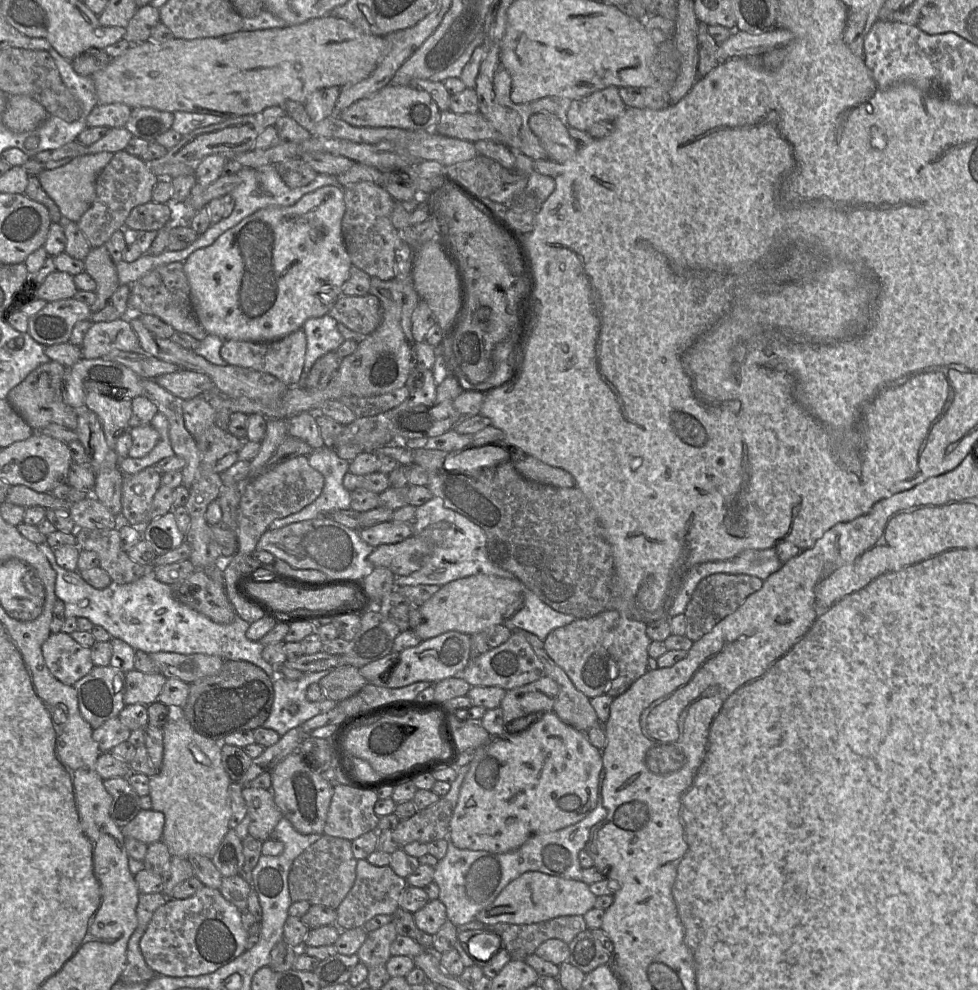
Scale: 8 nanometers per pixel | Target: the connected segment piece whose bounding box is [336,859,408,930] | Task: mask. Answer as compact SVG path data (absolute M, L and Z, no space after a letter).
M366 859L357 860L354 884L336 910L336 926L340 930L359 928L377 915L392 916L399 908L400 895L407 886L406 879L398 876L390 866L374 866Z

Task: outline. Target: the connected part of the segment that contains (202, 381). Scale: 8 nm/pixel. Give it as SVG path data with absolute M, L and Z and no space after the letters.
M187 369L163 374L154 380L158 385L183 400L207 394L214 389L214 383L208 375Z

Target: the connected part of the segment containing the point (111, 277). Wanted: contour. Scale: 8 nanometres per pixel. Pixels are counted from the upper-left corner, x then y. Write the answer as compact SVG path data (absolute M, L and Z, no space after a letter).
M104 245L91 248L84 259L84 264L84 271L96 282L96 300L90 309L97 312L105 307L108 299L120 285L116 265Z

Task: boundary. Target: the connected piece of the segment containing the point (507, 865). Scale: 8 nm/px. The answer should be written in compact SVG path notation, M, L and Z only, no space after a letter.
M597 789L597 806L584 819L557 831L532 835L522 846L507 853L459 849L448 835L447 853L434 867L434 881L439 887L438 899L446 907L448 920L457 927L476 920L478 913L491 904L509 883L529 871L581 880L579 853L590 840L592 828L606 816L602 789Z

